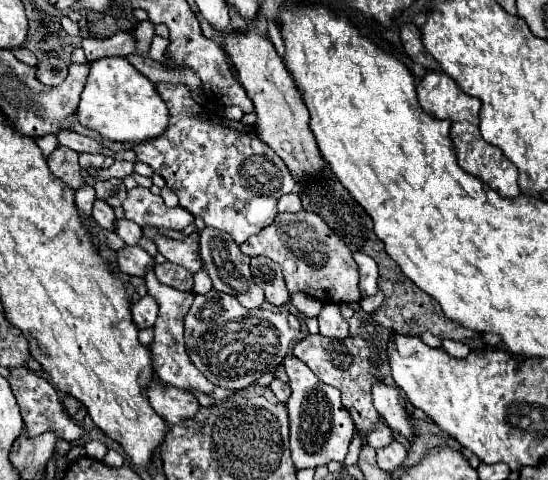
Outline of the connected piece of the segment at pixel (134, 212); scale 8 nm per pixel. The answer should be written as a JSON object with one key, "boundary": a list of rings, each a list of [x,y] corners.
{"boundary":[[[136,186],[128,190],[128,198],[122,204],[124,214],[128,220],[140,226],[158,226],[170,230],[184,230],[188,224],[194,222],[194,216],[184,210],[182,206],[168,208],[162,196],[154,196],[148,188]]]}

